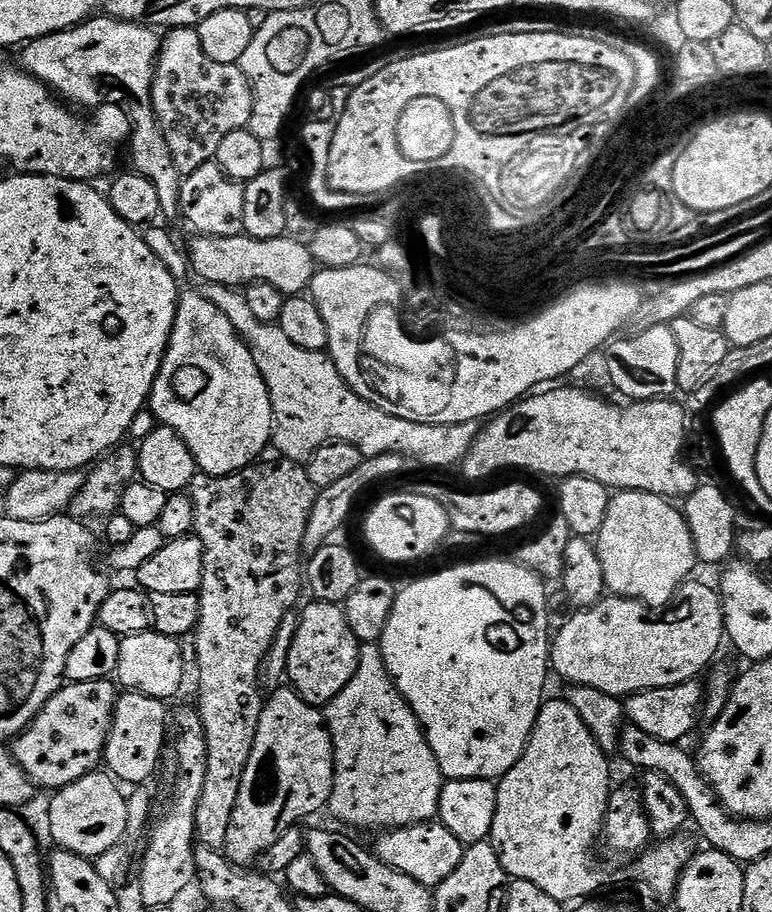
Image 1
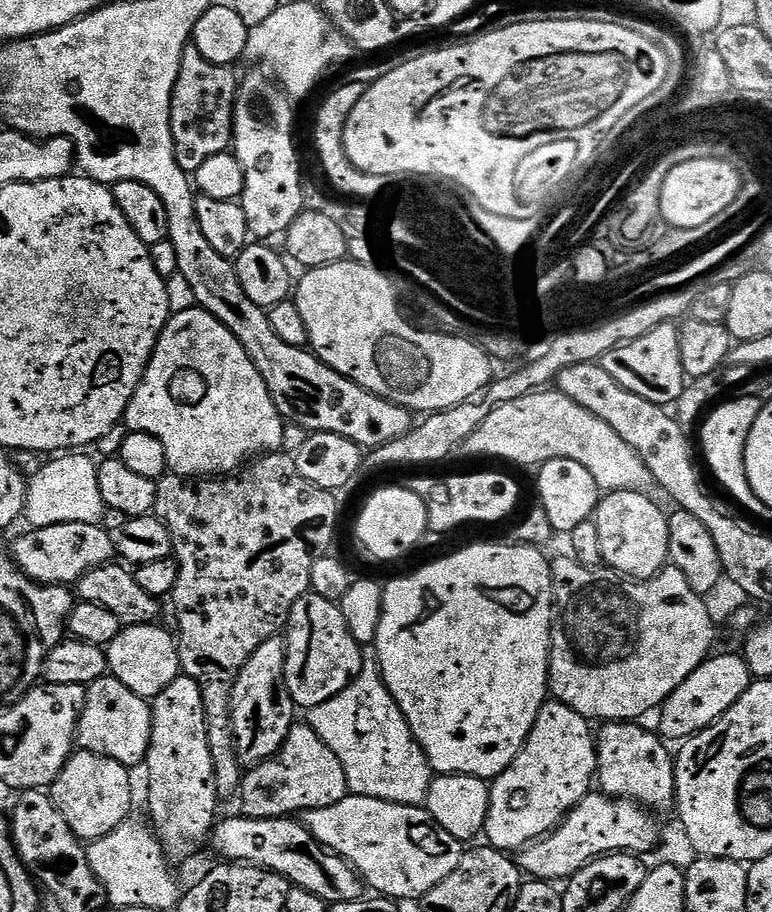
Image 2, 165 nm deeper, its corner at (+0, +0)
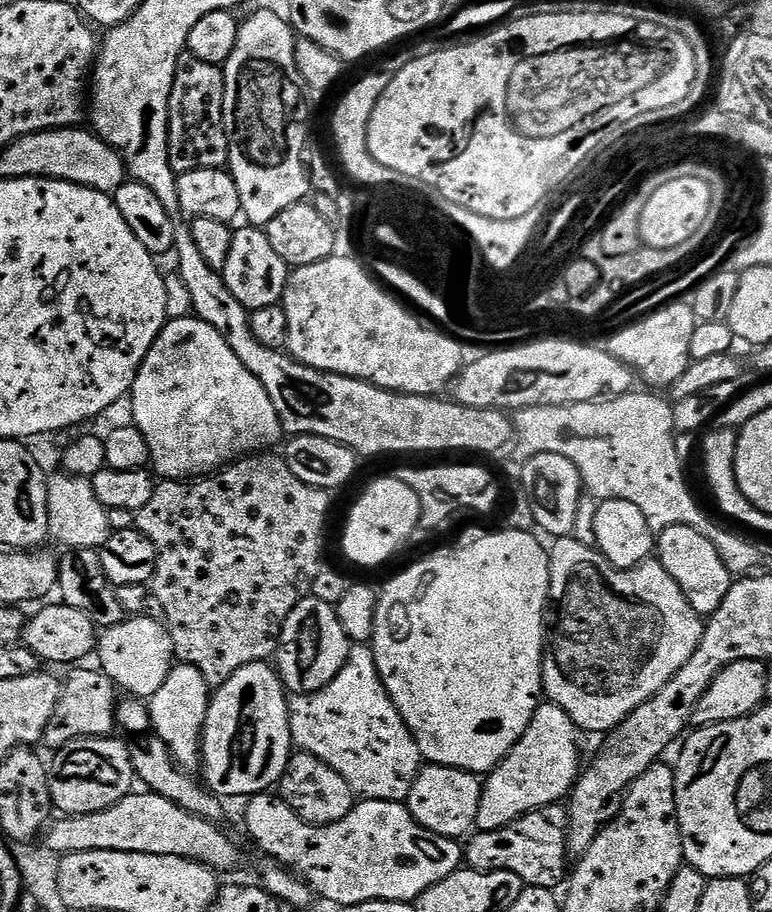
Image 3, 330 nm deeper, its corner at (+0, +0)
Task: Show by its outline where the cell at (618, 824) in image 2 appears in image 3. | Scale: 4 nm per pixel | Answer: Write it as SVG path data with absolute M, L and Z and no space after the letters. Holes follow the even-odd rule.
M563 803L547 804L519 816L515 824L498 830L473 831L463 845L462 860L475 872L509 872L518 874L527 887L555 889L570 868L568 809Z

